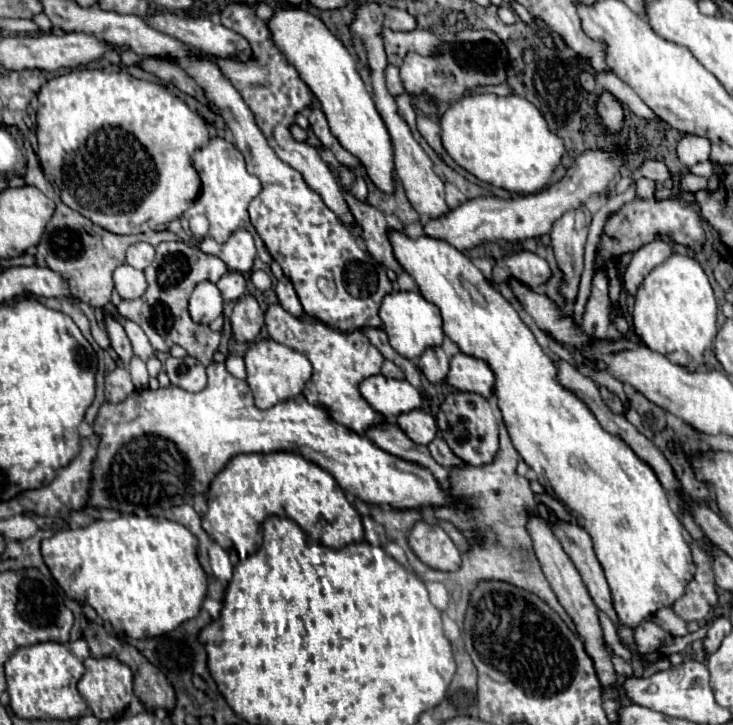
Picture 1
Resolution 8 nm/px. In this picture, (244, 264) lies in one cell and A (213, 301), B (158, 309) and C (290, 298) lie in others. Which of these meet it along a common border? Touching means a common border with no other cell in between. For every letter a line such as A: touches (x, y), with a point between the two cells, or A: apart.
A: apart
B: touches (213, 255)
C: apart

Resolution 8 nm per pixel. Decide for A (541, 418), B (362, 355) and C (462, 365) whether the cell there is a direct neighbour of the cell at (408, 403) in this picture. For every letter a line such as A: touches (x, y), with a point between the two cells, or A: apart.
A: apart
B: touches (367, 401)
C: apart

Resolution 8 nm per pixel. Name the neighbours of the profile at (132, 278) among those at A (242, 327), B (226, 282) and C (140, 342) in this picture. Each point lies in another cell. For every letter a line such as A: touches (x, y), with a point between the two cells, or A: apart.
A: apart
B: apart
C: apart

